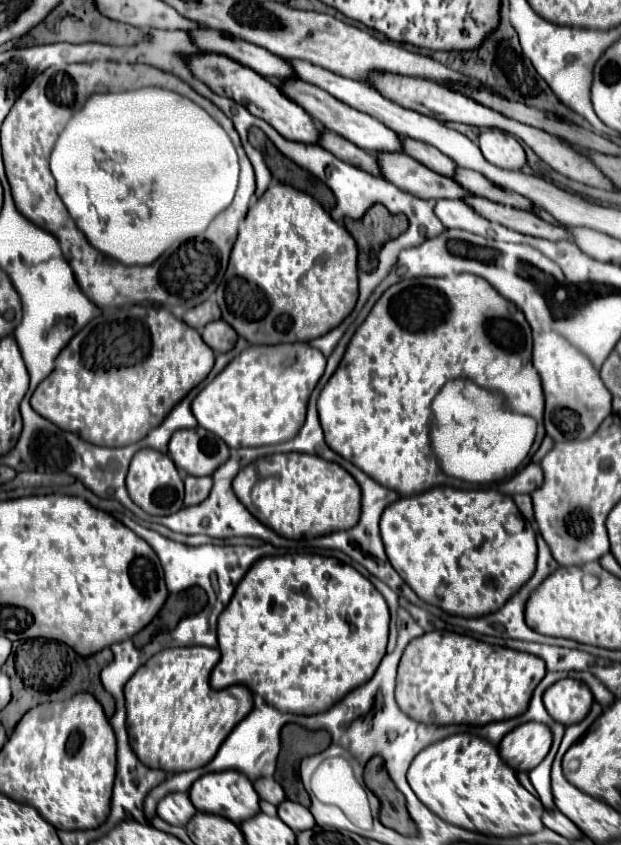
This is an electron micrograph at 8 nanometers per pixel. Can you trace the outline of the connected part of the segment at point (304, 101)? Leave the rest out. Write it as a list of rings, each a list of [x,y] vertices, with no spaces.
[[[289,79],[289,83],[277,83],[281,87],[281,91],[285,91],[285,95],[289,95],[289,99],[293,99],[299,107],[305,107],[305,111],[309,111],[309,117],[317,119],[317,123],[321,123],[321,127],[337,133],[337,135],[345,135],[345,139],[349,139],[351,143],[357,143],[357,147],[365,147],[365,151],[401,151],[401,141],[399,135],[385,127],[383,123],[379,123],[377,119],[369,117],[367,113],[361,113],[345,103],[341,103],[339,99],[331,97],[329,93],[325,93],[323,89],[309,85],[301,79]]]

